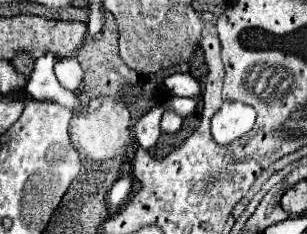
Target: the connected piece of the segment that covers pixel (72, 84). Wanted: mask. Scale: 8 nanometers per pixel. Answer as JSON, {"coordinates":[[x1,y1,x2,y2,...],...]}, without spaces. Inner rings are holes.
{"coordinates":[[58,59,54,67,54,75,64,89,76,91,82,81,82,67,74,59]]}

